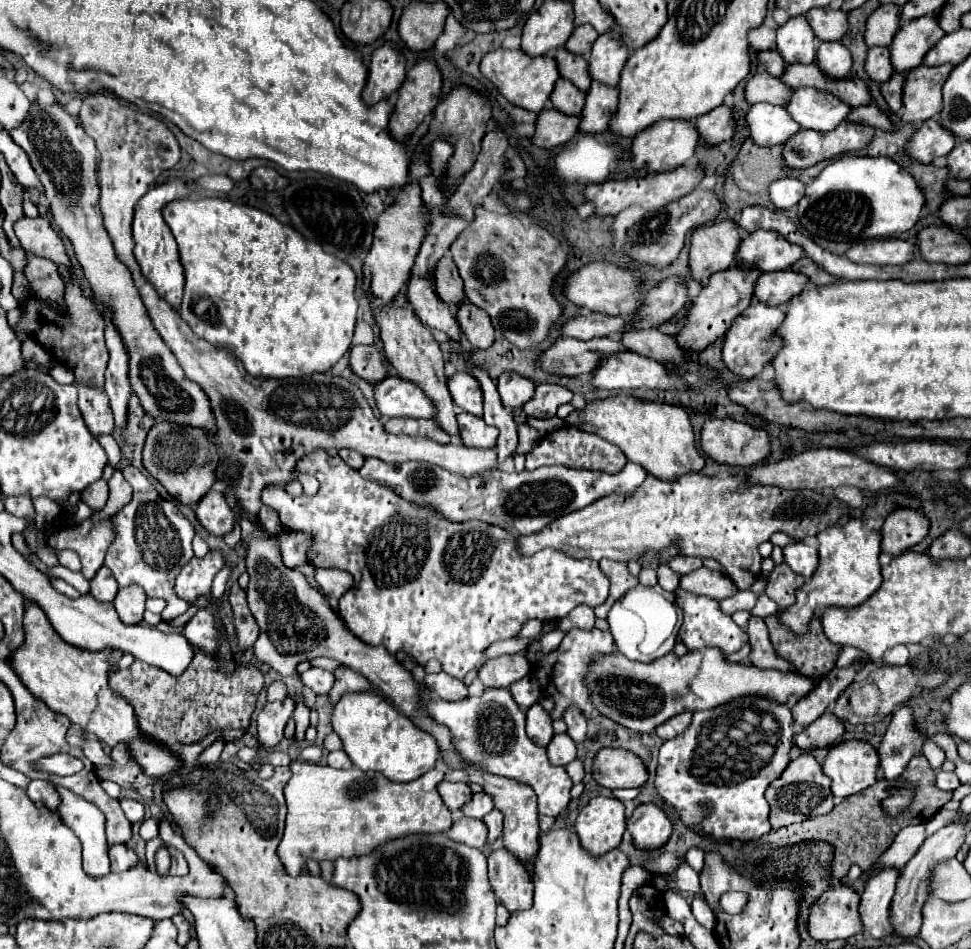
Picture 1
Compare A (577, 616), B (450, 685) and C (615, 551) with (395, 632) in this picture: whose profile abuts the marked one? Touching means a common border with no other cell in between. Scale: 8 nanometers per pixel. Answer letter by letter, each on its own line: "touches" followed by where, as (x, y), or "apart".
A: touches (574, 608)
B: touches (451, 675)
C: touches (551, 548)

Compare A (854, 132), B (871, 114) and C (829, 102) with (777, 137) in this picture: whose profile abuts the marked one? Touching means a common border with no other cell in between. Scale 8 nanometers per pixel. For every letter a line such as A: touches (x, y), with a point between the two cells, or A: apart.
A: touches (791, 135)
B: apart
C: touches (792, 118)

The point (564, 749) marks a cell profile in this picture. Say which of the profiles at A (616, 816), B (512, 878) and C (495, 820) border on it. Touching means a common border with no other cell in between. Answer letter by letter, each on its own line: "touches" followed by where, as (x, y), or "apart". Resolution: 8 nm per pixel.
A: apart
B: apart
C: apart

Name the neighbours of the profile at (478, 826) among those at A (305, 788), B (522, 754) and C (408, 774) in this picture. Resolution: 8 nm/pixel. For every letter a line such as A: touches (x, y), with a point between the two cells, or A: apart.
A: touches (451, 825)
B: apart
C: apart

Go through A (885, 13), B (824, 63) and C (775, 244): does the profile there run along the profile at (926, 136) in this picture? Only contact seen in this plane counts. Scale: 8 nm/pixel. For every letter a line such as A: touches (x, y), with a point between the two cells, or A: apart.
A: apart
B: apart
C: apart

